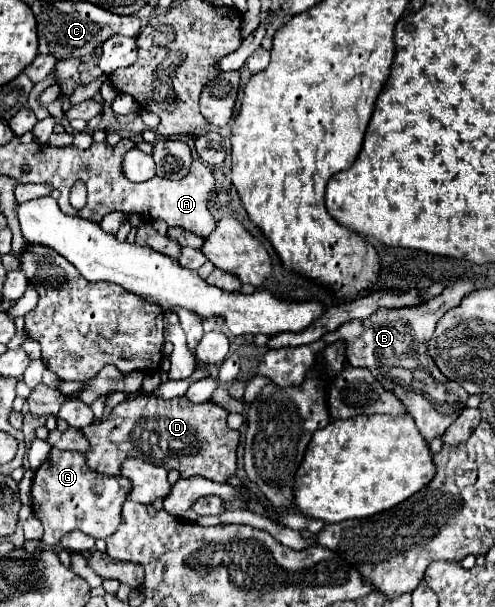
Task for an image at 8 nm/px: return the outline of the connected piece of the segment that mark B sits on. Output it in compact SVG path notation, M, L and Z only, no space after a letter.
M456 281L454 284L447 285L442 295L432 297L424 305L410 307L410 309L394 309L394 311L382 309L376 311L366 321L354 319L322 337L324 343L334 343L336 339L344 341L350 365L370 367L372 375L388 391L394 391L398 399L402 399L426 443L444 435L448 425L454 423L454 419L462 413L468 399L468 393L458 383L448 381L438 371L438 367L434 365L434 361L426 351L428 339L434 333L440 315L444 315L446 309L458 306L462 299L474 290L475 286L472 282Z

